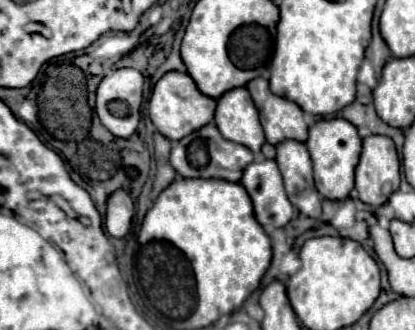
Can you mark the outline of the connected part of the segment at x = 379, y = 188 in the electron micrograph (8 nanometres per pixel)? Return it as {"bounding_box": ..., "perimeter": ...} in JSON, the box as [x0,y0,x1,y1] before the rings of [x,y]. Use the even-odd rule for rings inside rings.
{"bounding_box":[355,135,399,207],"perimeter":[[[383,135],[363,139],[363,151],[355,169],[355,189],[359,199],[371,207],[387,203],[389,195],[399,189],[399,157],[395,143]]]}

